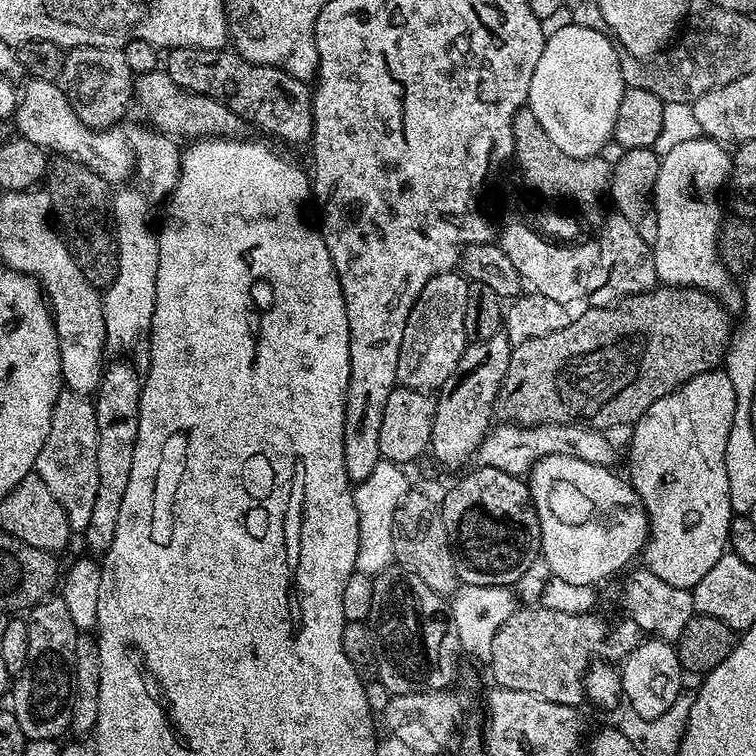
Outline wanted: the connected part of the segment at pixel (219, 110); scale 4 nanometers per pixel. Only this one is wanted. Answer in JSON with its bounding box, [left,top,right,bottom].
[134,70,248,139]

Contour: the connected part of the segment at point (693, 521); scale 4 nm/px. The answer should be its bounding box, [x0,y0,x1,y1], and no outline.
[627,370,734,590]

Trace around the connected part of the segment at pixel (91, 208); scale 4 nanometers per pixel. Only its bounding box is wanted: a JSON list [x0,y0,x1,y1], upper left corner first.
[46,155,118,289]

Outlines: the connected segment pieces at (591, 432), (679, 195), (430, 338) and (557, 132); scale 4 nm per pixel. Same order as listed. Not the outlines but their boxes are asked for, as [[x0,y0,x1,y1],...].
[[474,422,616,477],[652,138,742,310],[396,270,469,393],[527,23,626,157]]

